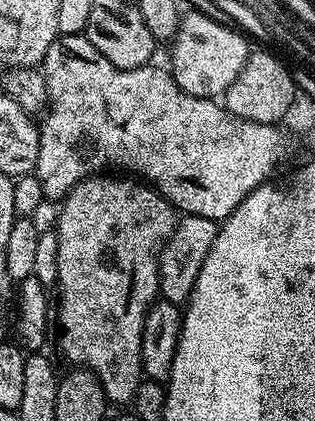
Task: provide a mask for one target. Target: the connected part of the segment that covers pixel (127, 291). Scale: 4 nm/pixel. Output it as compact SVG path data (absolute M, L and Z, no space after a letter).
M98 174L88 176L85 180L80 180L75 187L69 191L69 195L64 197L61 213L57 216L55 231L58 238L58 278L55 285L56 291L61 291L61 348L65 351L65 356L69 360L74 360L74 365L88 368L98 378L105 391L106 401L110 405L125 404L132 401L143 379L141 370L141 335L143 334L143 318L147 310L152 306L153 301L158 299L159 274L157 273L157 258L162 244L168 240L173 227L177 225L178 213L172 204L157 191L156 188L142 182L137 178L130 178L125 174Z

